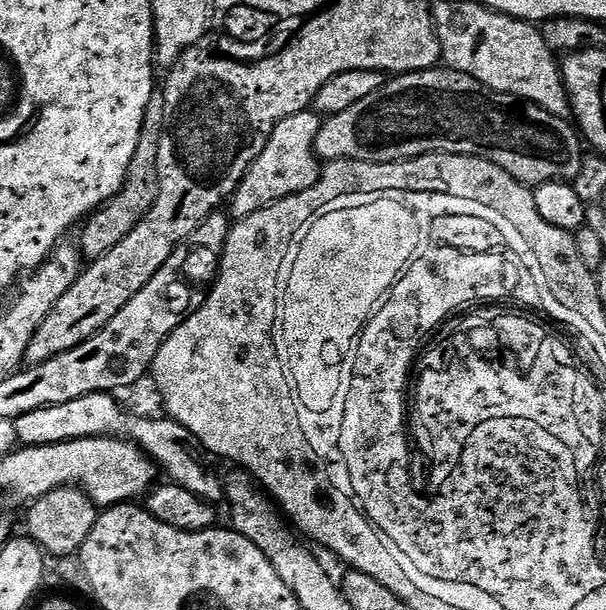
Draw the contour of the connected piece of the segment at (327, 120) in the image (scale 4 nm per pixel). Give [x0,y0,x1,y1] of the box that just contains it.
[316,68,585,188]

